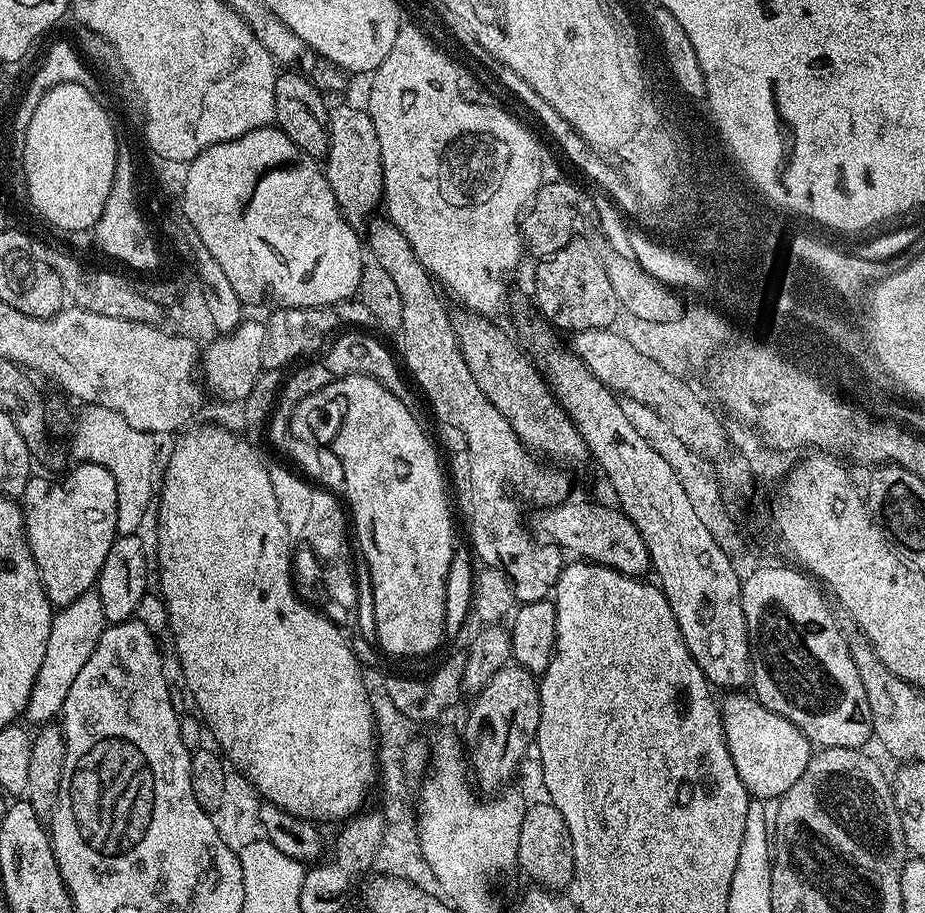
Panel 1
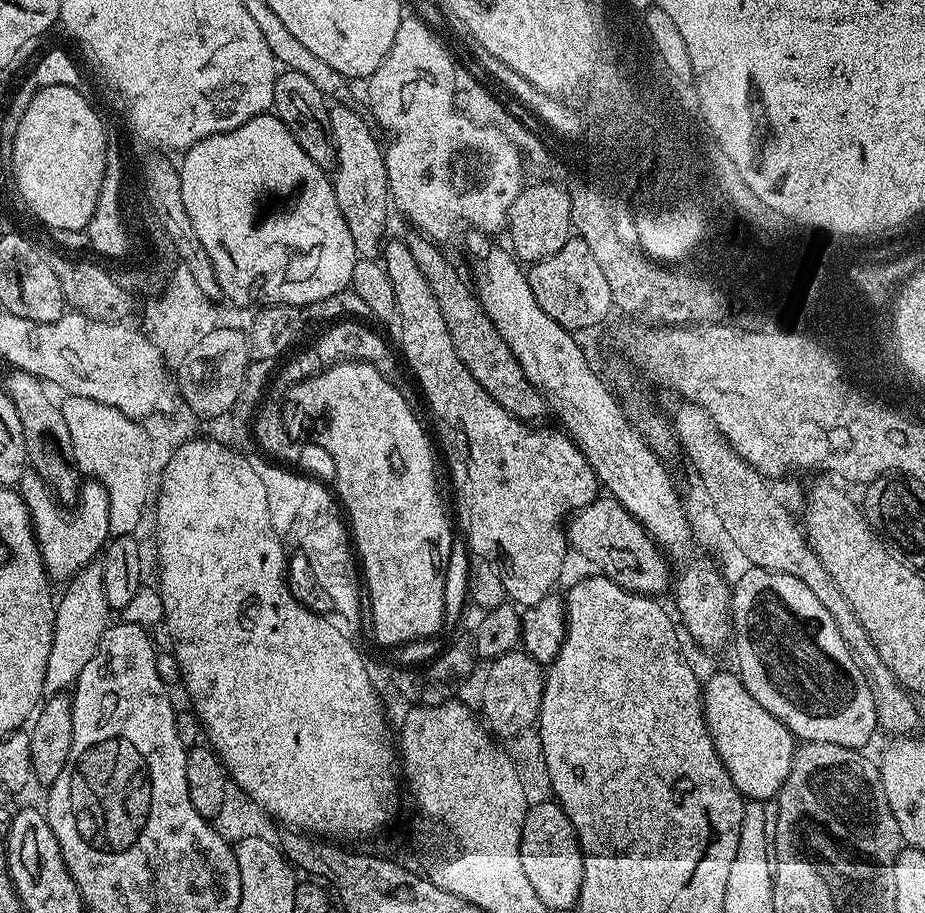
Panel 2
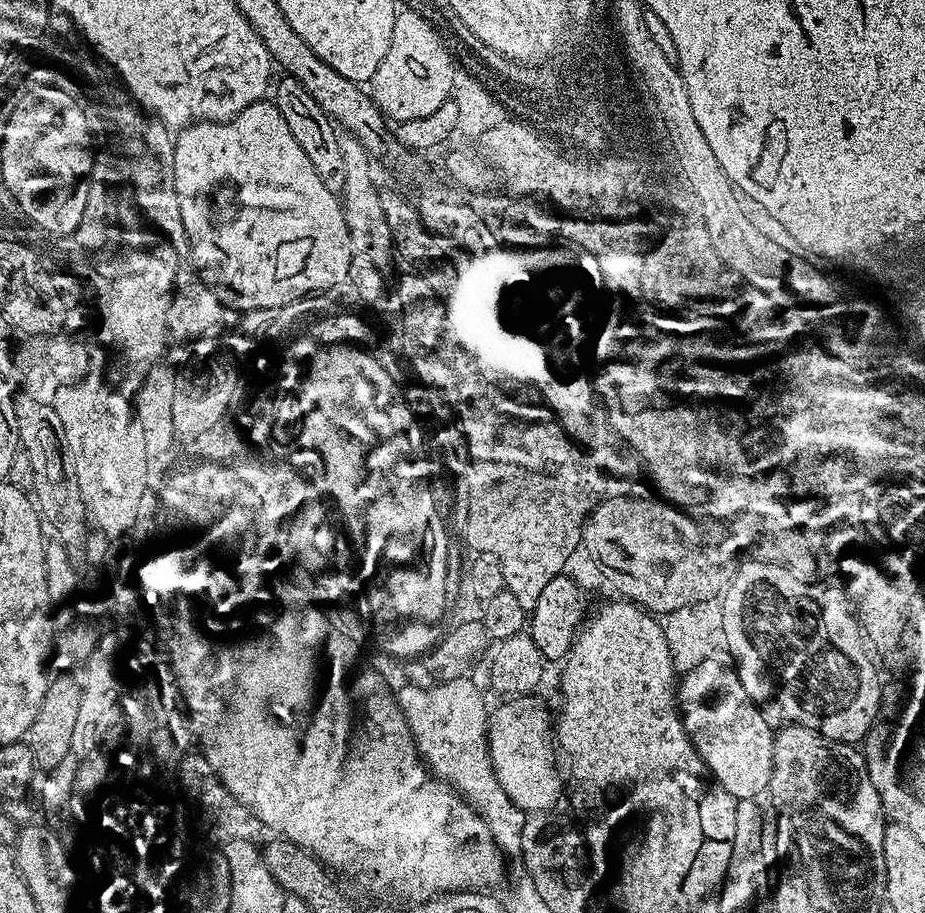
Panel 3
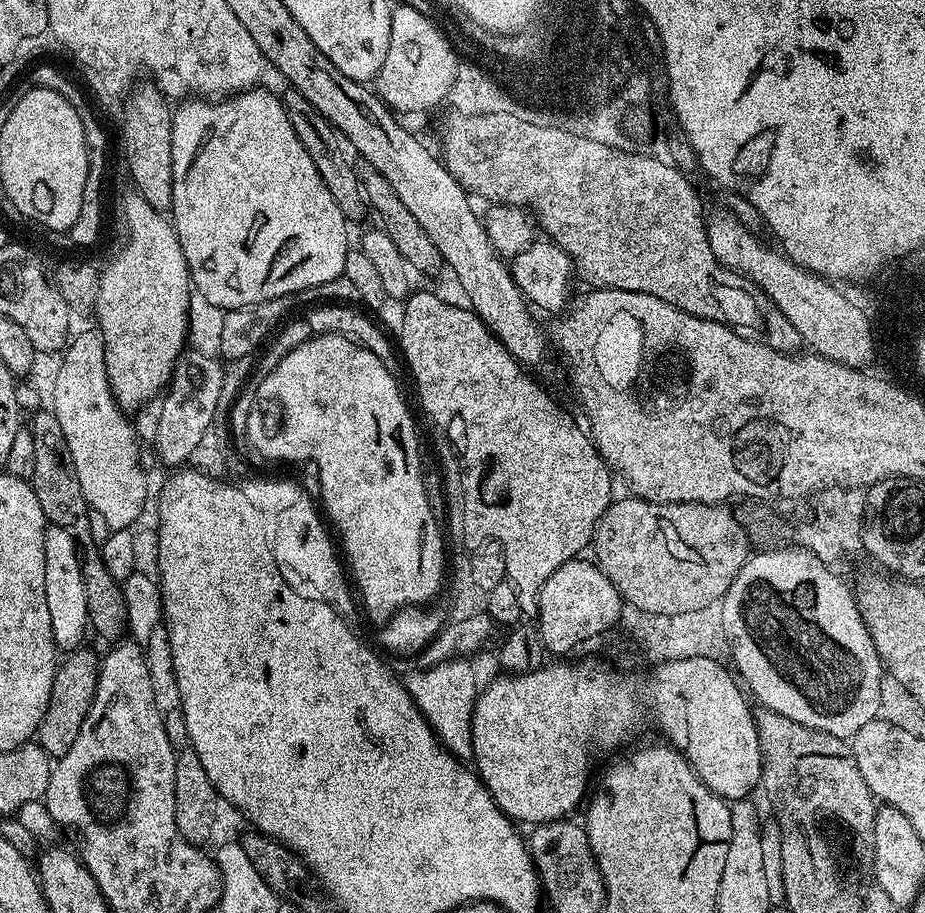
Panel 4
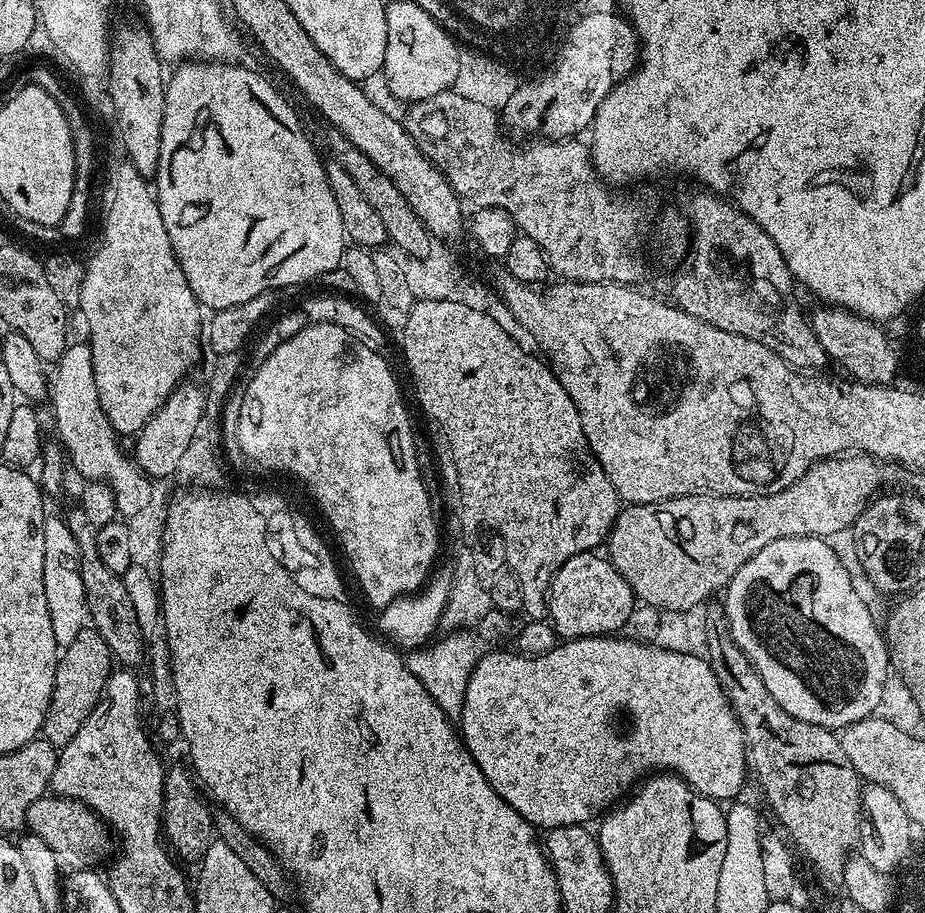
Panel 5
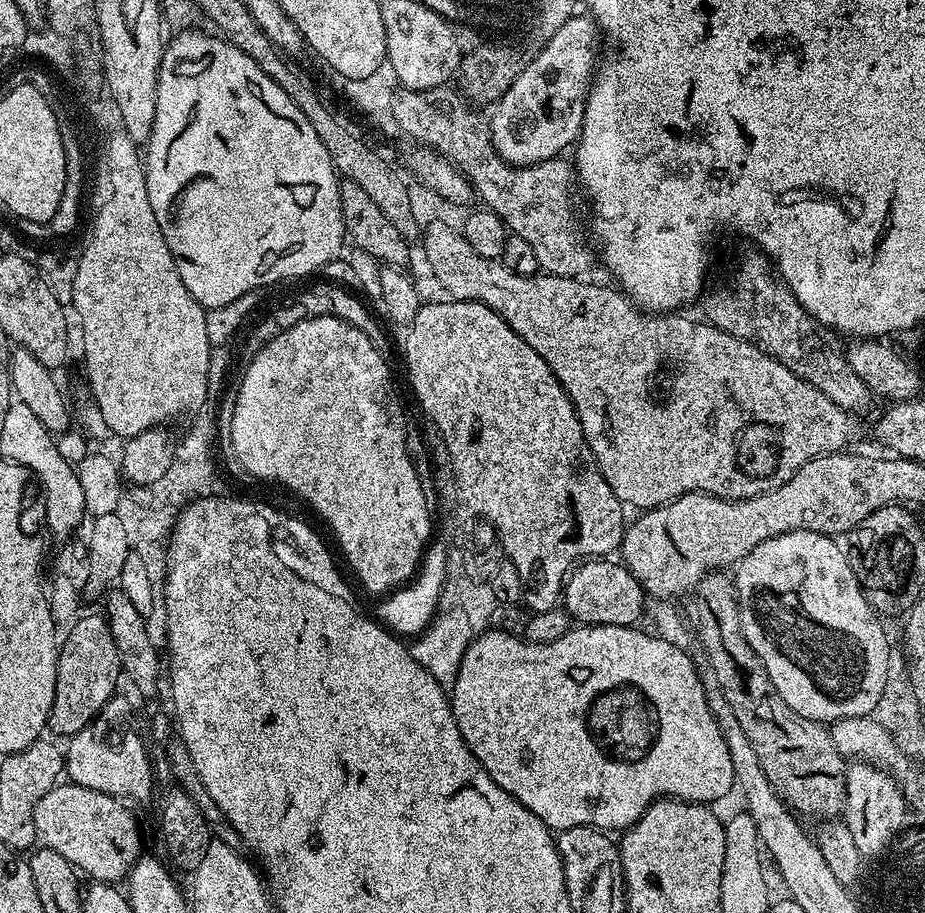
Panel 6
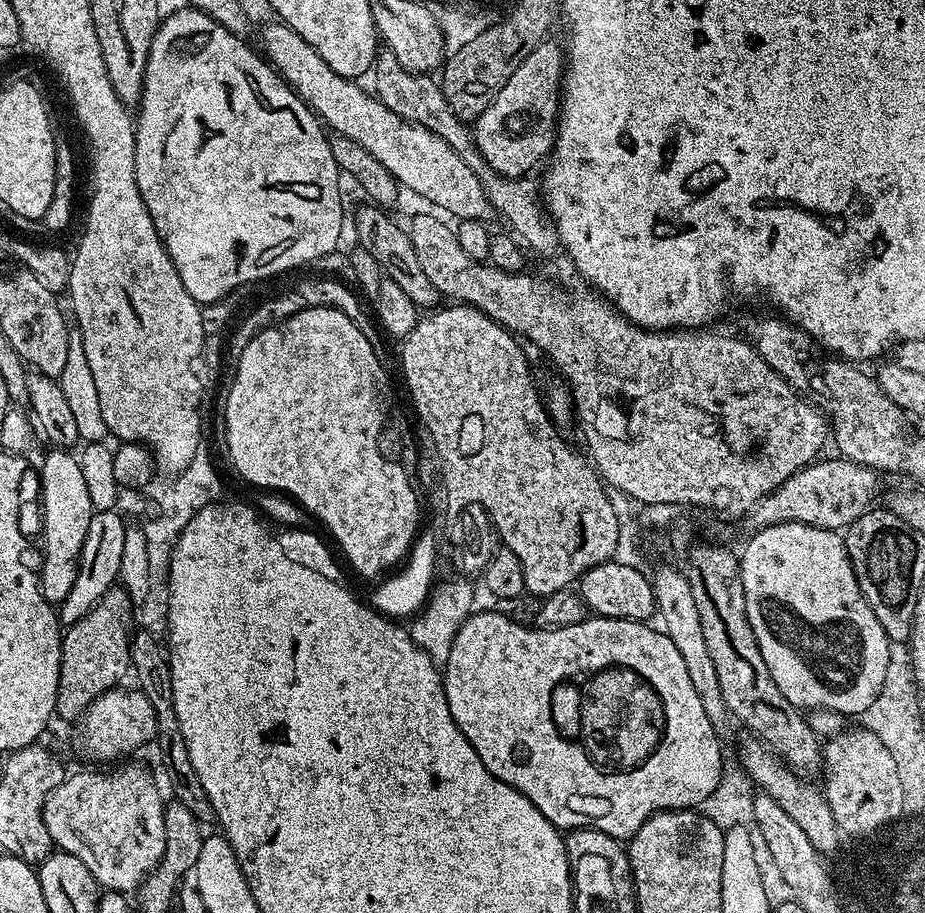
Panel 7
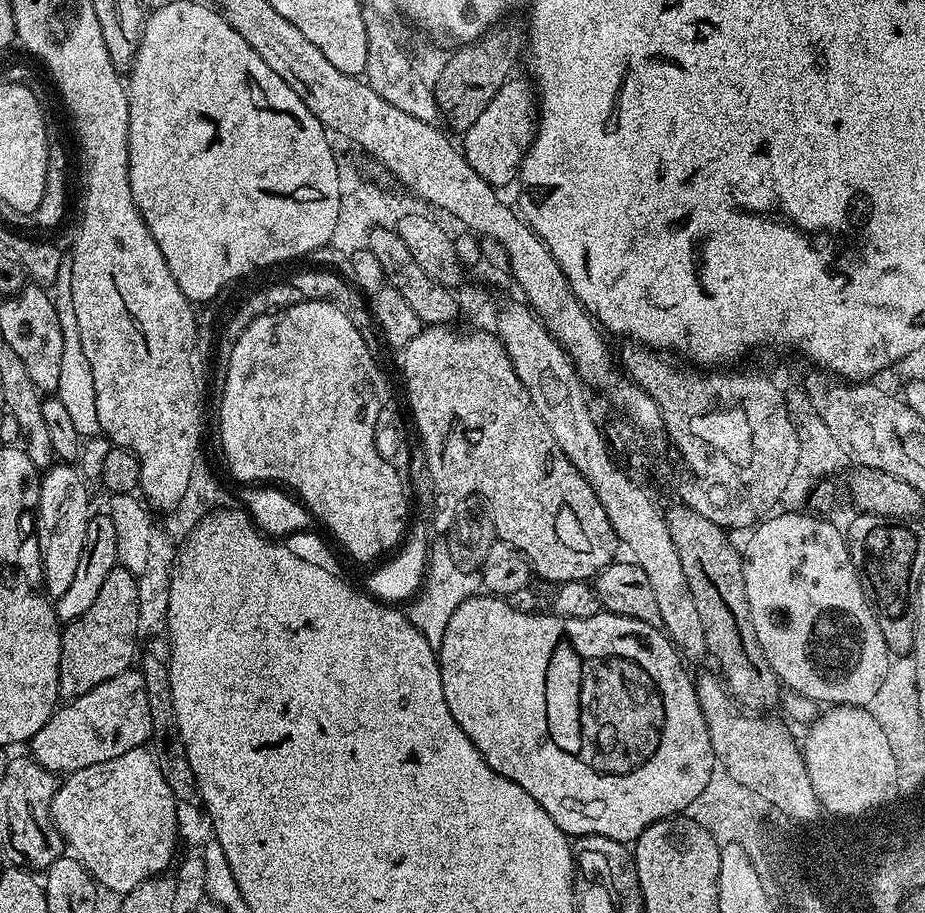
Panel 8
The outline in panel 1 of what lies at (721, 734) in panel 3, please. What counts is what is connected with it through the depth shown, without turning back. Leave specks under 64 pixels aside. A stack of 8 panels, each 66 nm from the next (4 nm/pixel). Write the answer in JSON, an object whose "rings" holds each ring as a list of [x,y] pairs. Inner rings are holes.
{"rings":[[[732,690],[725,696],[728,697],[720,704],[720,717],[730,758],[734,758],[734,770],[738,770],[738,778],[742,778],[749,797],[760,802],[775,801],[784,796],[798,778],[802,778],[802,770],[806,770],[810,762],[814,745],[802,730],[798,730],[798,726],[794,726],[794,722],[762,706],[755,695],[744,690]]]}

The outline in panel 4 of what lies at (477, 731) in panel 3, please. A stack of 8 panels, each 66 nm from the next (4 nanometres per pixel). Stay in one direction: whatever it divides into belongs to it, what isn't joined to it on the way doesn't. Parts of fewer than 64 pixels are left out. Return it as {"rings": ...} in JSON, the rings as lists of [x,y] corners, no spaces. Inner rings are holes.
{"rings":[[[463,658],[459,664],[444,665],[434,672],[428,667],[421,667],[407,681],[408,693],[412,701],[420,708],[428,725],[436,734],[436,739],[452,756],[468,758],[472,754],[472,712],[476,708],[476,668],[471,659]]]}

